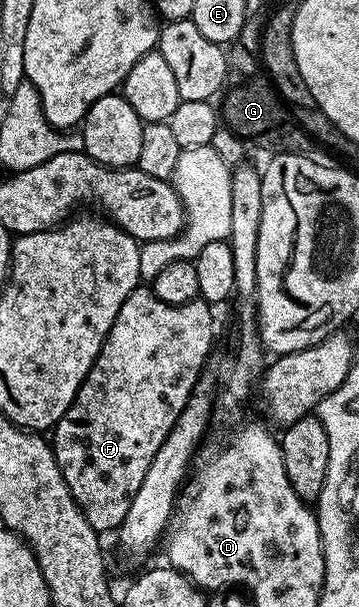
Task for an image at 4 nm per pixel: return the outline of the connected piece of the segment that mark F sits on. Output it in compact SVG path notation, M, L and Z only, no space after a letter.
M139 287L133 289L128 295L128 299L124 299L112 327L108 331L106 342L102 344L100 355L94 366L88 371L86 382L78 388L76 399L68 407L66 414L59 419L58 424L54 426L52 430L54 458L61 465L62 476L66 478L76 503L82 509L82 513L93 529L99 531L105 531L105 529L117 530L119 523L124 519L124 515L128 515L128 507L132 507L132 499L136 499L136 491L140 491L140 483L144 480L144 474L148 471L148 463L152 463L156 451L160 451L160 443L164 443L168 431L172 431L180 411L184 411L184 407L196 387L198 378L207 368L206 360L209 359L210 348L214 345L214 317L210 314L210 309L211 306L201 299L195 299L183 305L169 305L154 294L153 288Z

